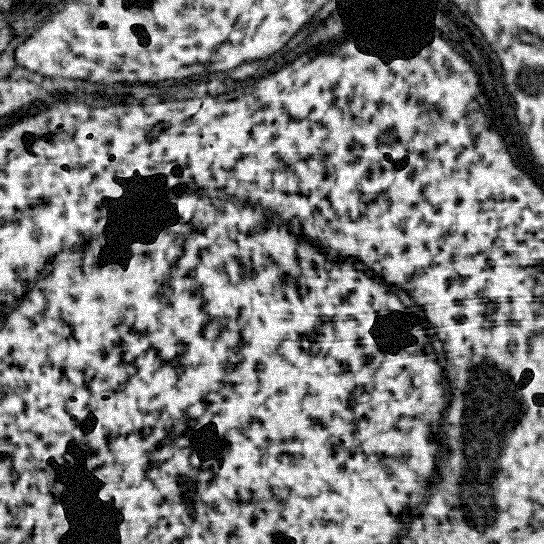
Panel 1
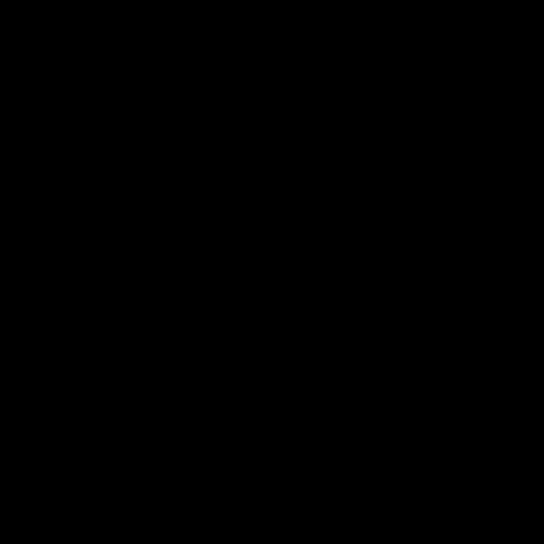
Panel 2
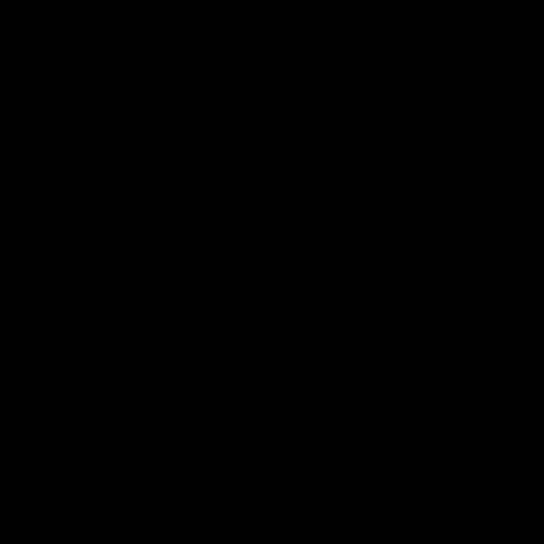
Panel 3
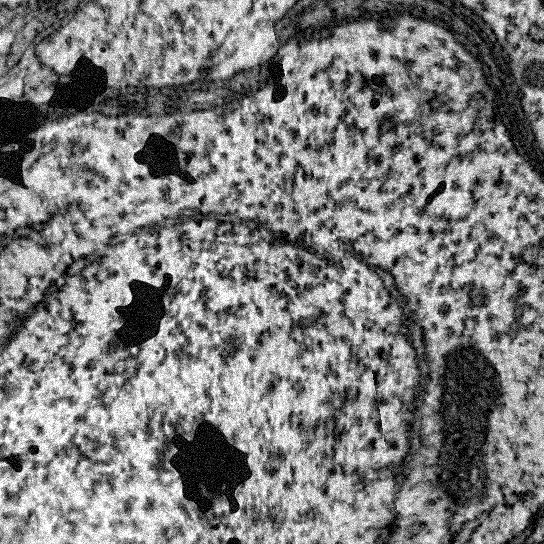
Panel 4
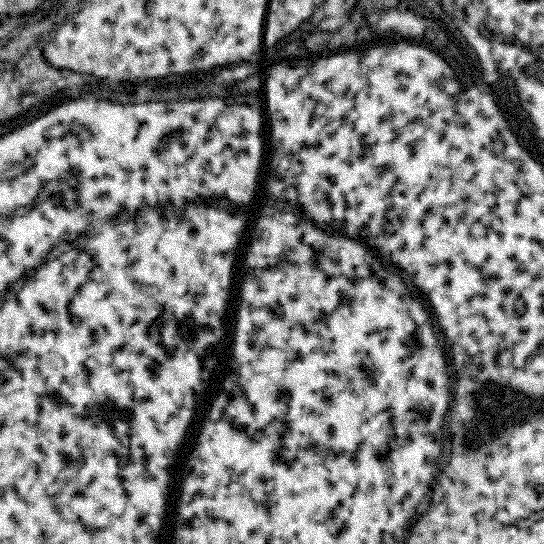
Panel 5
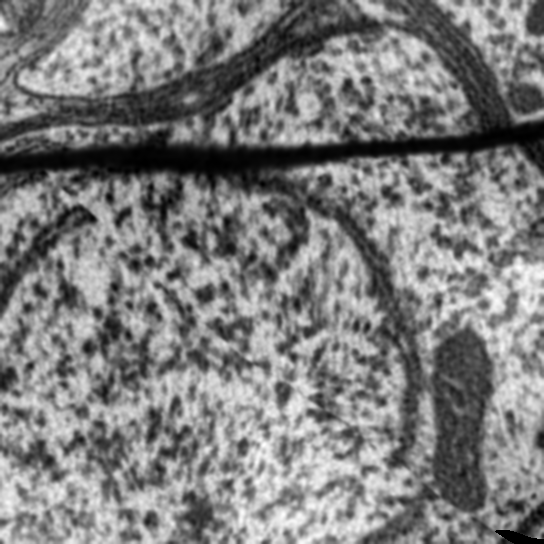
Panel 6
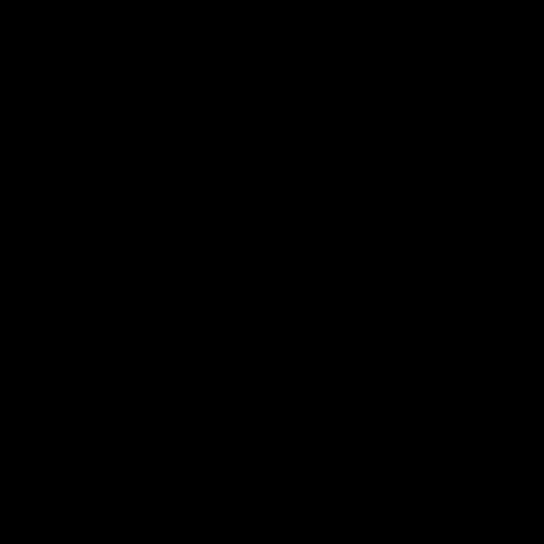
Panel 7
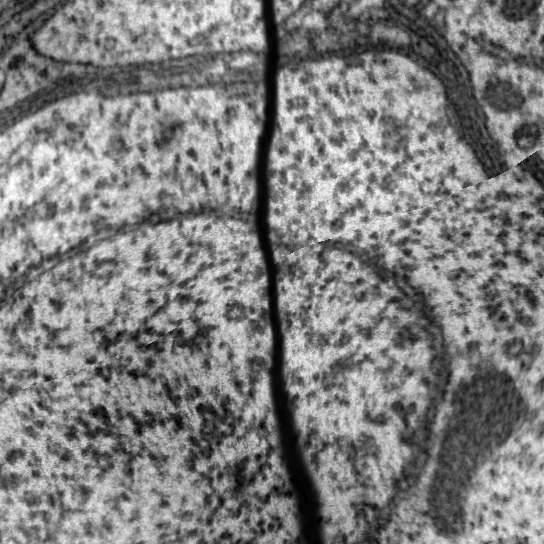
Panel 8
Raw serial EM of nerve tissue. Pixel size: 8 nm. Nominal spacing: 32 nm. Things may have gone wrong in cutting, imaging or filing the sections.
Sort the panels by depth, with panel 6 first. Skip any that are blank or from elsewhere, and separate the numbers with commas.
6, 4, 1, 8, 5

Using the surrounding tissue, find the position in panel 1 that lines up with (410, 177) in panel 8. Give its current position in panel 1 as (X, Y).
(438, 164)

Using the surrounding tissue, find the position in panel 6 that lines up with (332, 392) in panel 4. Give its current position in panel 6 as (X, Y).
(322, 374)

